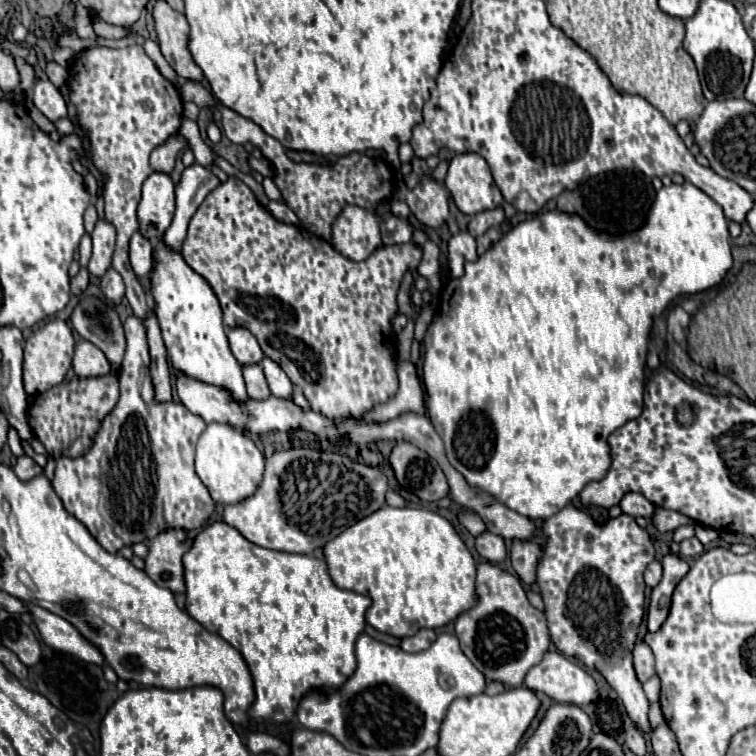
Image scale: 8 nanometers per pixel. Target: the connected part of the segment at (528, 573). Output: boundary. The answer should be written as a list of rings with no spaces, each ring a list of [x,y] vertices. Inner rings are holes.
[[[514,540],[510,546],[510,560],[512,568],[520,576],[524,584],[534,584],[536,582],[536,566],[540,564],[542,558],[542,546],[536,542],[520,542]]]

